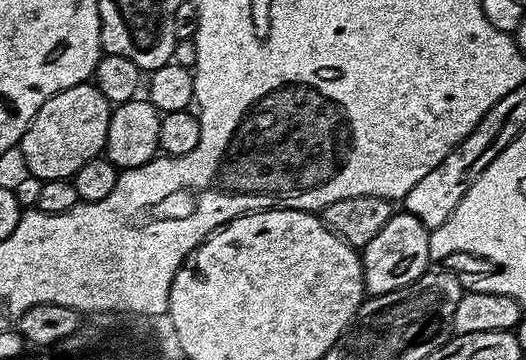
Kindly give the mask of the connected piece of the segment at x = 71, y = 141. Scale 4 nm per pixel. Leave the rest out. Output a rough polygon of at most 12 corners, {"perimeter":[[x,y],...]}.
{"perimeter":[[92,83],[46,99],[18,146],[42,182],[104,153],[113,106]]}

